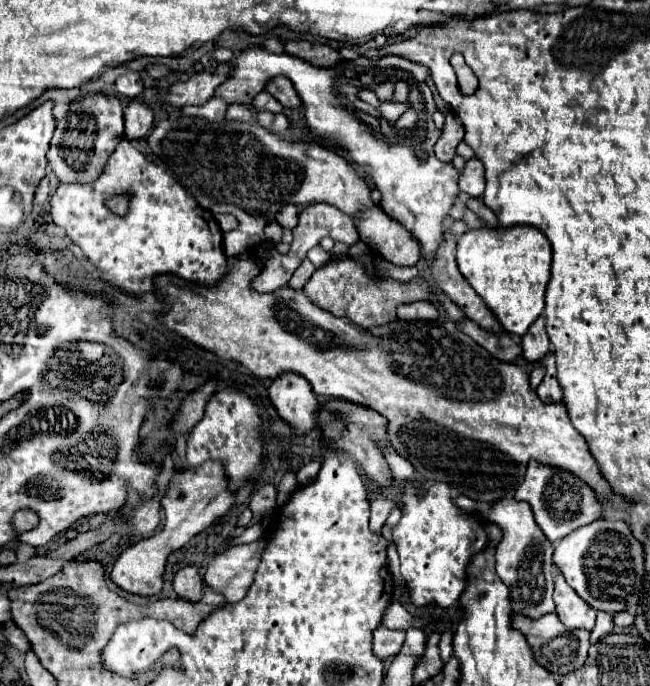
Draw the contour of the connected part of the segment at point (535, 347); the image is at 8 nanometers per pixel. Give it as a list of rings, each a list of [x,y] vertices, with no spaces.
[[[539,316],[523,336],[523,356],[527,362],[541,360],[549,352],[549,336],[545,332],[545,318]]]

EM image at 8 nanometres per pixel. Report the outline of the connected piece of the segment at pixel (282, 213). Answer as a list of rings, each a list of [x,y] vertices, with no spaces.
[[[287,204],[287,206],[283,206],[283,208],[277,212],[275,220],[277,220],[283,228],[295,228],[295,224],[297,224],[297,214],[299,214],[297,206]]]

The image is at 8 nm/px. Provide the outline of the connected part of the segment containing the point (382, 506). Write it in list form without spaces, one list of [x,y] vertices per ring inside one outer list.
[[[373,496],[371,498],[371,530],[373,532],[381,532],[389,512],[395,507],[397,507],[395,502],[387,500],[383,496]]]

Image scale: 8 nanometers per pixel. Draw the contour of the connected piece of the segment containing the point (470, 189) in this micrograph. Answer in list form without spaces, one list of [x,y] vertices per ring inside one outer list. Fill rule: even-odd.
[[[477,158],[467,160],[467,164],[461,172],[461,178],[459,178],[459,188],[461,188],[461,192],[475,196],[475,198],[479,198],[483,194],[483,190],[485,190],[485,168]]]

